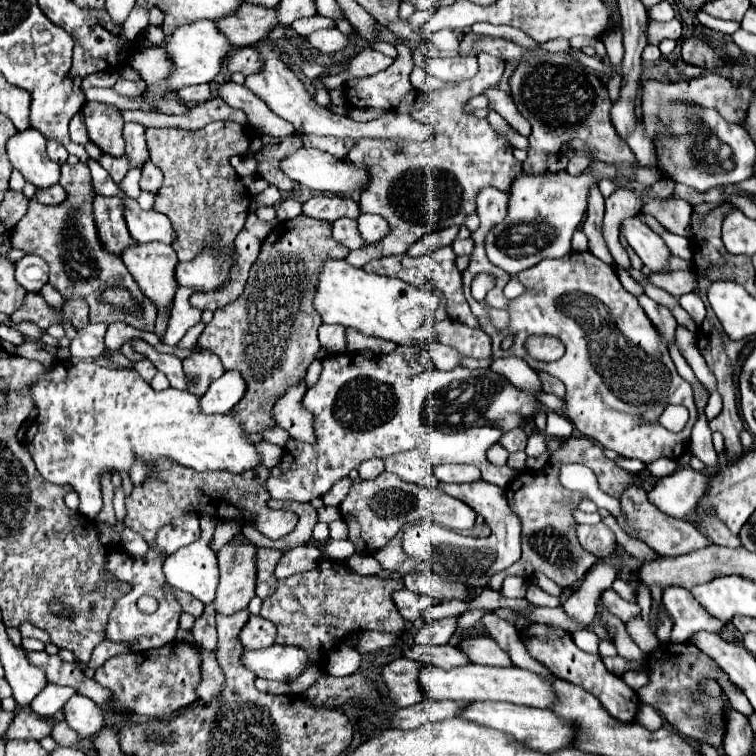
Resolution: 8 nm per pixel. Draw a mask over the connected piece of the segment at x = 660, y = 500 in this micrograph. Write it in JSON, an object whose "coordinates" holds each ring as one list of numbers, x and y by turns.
{"coordinates":[[680,467,654,485,654,489,648,493,648,501,666,515,686,519,686,515,694,511,694,505,698,505,706,493,706,483,706,473,702,475,690,467]]}

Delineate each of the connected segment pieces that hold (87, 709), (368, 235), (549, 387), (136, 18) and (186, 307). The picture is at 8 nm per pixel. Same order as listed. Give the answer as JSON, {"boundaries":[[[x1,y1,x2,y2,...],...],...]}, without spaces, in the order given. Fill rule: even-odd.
{"boundaries":[[[80,693,68,699,68,703,64,705,64,715,68,725,80,735,80,739,90,739,104,725,104,711]],[[362,215,362,217,358,217,358,229,360,229,366,243,382,241,390,233,388,221,380,215]],[[536,371,536,373,538,373,538,377,540,377,540,381,542,381,544,391,554,393,554,395,558,395,558,397,564,399,564,385,562,385,560,379,556,379,556,377,552,377,552,375,544,373,544,371]],[[134,5,134,9,130,11,130,15,128,15,126,23,124,23,126,37,132,41,146,27,148,27,148,9,146,7,140,7,140,5]],[[182,287,176,293,172,315,168,319,168,329,166,329,164,339,162,339,166,345,178,345,178,341,184,337,184,333,202,319,202,309,192,307,188,301,192,293,194,291,188,287]]]}

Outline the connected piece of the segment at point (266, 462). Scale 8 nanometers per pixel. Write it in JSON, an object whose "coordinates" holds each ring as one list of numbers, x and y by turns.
{"coordinates":[[266,441,258,443,258,449,262,449,262,465,268,467,268,469,272,469,274,465,278,465,278,461,284,455,284,449,282,447,278,447,274,443,266,443]]}

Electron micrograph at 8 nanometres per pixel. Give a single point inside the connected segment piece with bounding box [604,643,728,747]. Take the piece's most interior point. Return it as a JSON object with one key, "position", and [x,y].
{"position":[677,670]}

